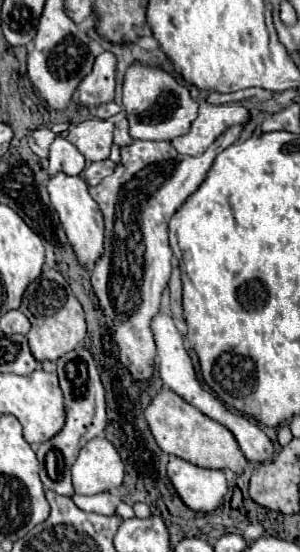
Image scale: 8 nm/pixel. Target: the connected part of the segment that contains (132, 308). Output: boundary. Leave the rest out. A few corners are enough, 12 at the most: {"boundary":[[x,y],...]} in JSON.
{"boundary":[[239,139],[201,157],[121,147],[89,187],[105,215],[91,285],[135,383],[171,275],[167,223]]}

